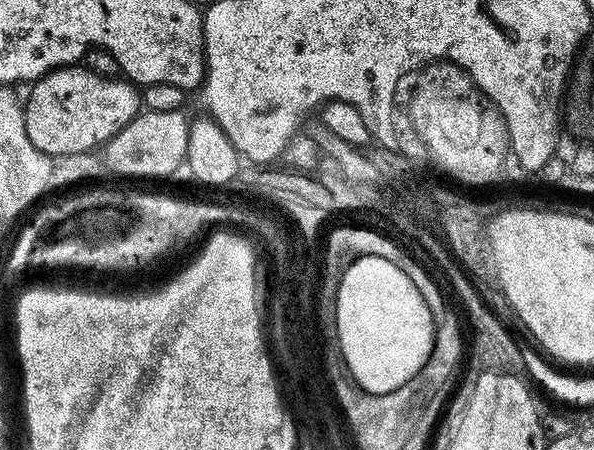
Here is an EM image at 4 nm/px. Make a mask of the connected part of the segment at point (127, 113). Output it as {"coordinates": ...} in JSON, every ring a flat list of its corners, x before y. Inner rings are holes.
{"coordinates":[[83,64,51,70,46,77,31,83,29,90,32,91,28,94,28,102,26,98,23,103,26,136,30,136,30,144,34,144,34,148,38,148,43,154,53,156,89,153,103,147,123,126,130,124,130,120,134,120,142,110,141,91,131,81,95,74]]}

